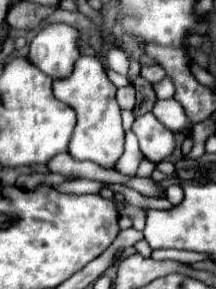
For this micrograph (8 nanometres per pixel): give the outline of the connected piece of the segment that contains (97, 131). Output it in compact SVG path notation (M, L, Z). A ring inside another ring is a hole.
M81 55L75 63L75 69L69 77L65 79L55 79L53 81L53 93L59 101L71 105L77 113L77 125L75 125L75 131L73 131L73 137L69 141L69 155L77 161L93 161L101 167L113 167L115 161L121 157L123 153L123 139L125 139L125 131L121 127L121 109L115 101L115 85L109 81L107 77L107 71L101 63L101 59L97 55Z

